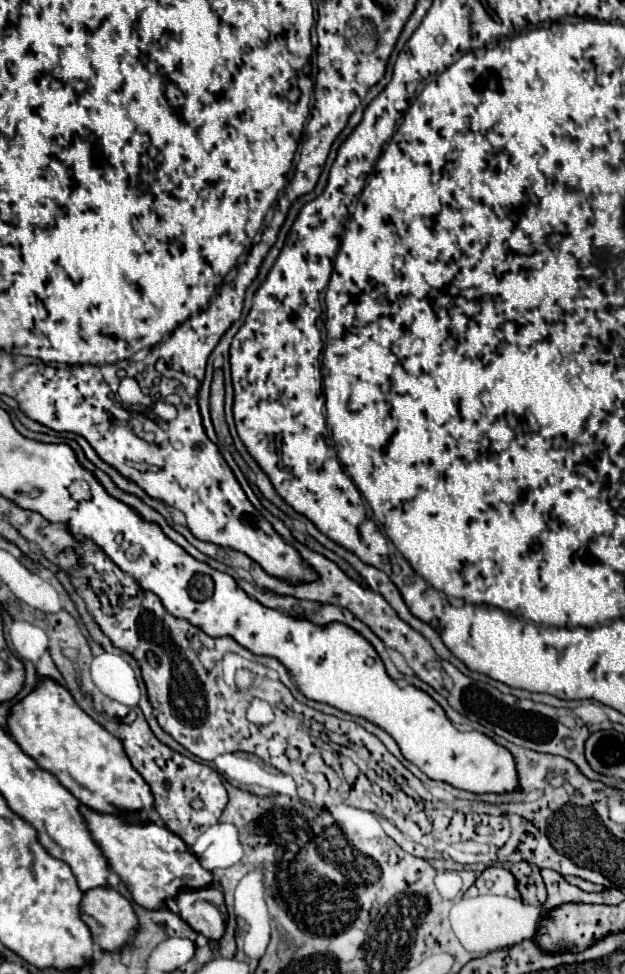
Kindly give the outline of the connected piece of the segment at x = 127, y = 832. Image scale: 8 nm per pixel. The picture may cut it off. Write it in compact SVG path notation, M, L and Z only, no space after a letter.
M79 806L87 828L101 848L109 870L115 872L129 888L133 900L149 910L157 910L165 904L167 898L177 896L181 888L203 888L213 882L213 876L197 864L197 858L189 852L187 844L169 832L165 826L155 822L149 824L131 824L115 814L101 814L87 806Z

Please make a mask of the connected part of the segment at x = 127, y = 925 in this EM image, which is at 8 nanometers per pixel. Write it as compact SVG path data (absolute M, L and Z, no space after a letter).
M99 886L83 892L81 898L81 920L89 926L93 934L93 942L101 950L119 950L123 944L129 942L129 936L137 930L137 916L133 912L131 902L121 896L113 886Z

